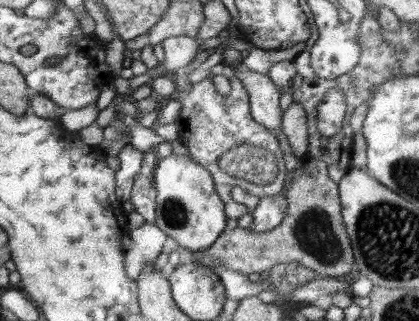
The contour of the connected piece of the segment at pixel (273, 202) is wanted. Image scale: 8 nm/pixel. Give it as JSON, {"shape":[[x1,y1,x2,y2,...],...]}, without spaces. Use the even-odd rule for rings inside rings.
{"shape":[[284,191,273,196,266,196,259,199,259,203,251,213,253,216,253,225,250,230,254,232,266,232,274,230,274,227,280,226,285,217,288,200]]}

